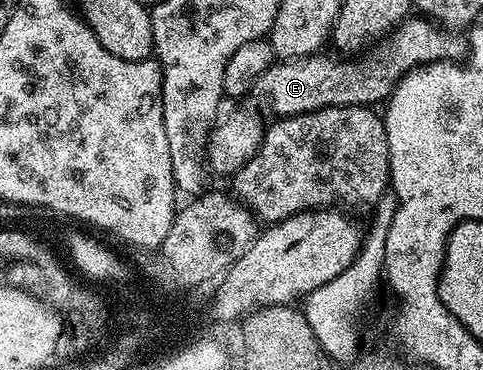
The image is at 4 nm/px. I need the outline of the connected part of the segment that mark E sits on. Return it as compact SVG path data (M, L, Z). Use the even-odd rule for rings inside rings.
M427 17L415 18L404 19L363 57L331 59L330 56L324 55L325 53L317 53L301 59L273 62L272 67L266 69L262 77L258 77L254 95L257 95L276 117L301 115L327 107L376 105L379 99L380 102L387 100L392 88L407 71L422 67L425 63L460 61L465 58L466 43L465 40L464 43L460 40L459 34L445 33Z

